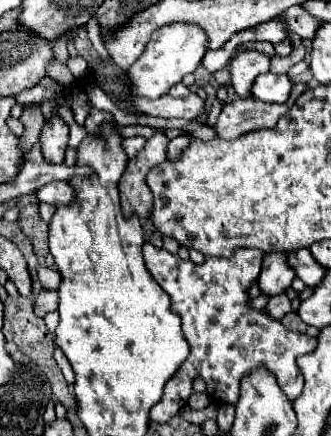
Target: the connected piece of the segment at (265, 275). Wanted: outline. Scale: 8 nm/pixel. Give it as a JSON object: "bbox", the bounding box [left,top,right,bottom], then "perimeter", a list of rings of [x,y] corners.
{"bbox":[259,252,295,296],"perimeter":[[[269,252],[263,258],[263,268],[259,274],[259,288],[265,296],[279,296],[285,294],[285,290],[291,286],[295,278],[295,272],[285,264],[283,252]]]}

